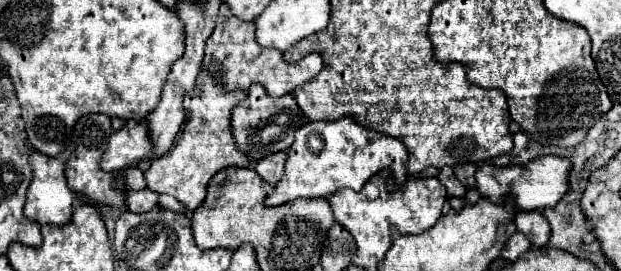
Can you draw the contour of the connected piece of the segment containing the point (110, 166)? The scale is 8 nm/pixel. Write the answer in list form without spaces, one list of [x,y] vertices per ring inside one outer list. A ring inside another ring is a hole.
[[[130,119],[130,121],[126,121],[126,125],[120,131],[116,131],[110,137],[108,149],[106,149],[100,165],[106,171],[126,169],[128,165],[148,157],[152,153],[152,149],[154,149],[154,143],[150,137],[148,123]]]

